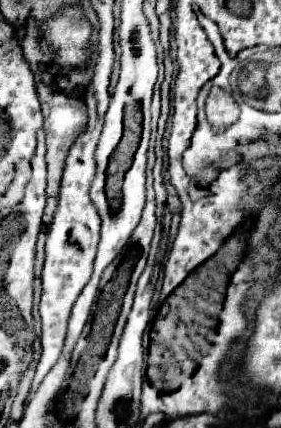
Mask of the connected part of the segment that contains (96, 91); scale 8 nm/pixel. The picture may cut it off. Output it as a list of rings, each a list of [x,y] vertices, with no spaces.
[[[107,38],[107,42],[99,42],[99,50],[97,50],[97,60],[93,64],[93,78],[91,82],[85,86],[87,92],[83,92],[83,100],[87,104],[87,114],[89,114],[89,122],[83,134],[79,134],[79,140],[75,140],[75,144],[71,146],[71,152],[67,154],[65,160],[65,170],[63,170],[63,178],[61,178],[61,188],[59,188],[59,204],[47,234],[47,244],[45,244],[45,266],[43,266],[43,292],[41,292],[41,302],[39,302],[39,312],[41,312],[41,346],[63,346],[65,340],[65,332],[67,332],[67,320],[71,314],[71,306],[77,300],[79,292],[83,290],[83,286],[87,284],[87,280],[91,278],[93,272],[93,260],[95,260],[95,252],[97,252],[97,242],[99,242],[99,212],[95,212],[95,204],[91,204],[91,196],[89,196],[89,188],[91,188],[91,180],[95,178],[95,148],[99,144],[99,136],[103,130],[103,116],[107,112],[109,106],[109,78],[111,78],[111,68],[113,68],[113,60],[115,60],[115,52],[113,52],[113,42],[109,42],[111,38]]]

